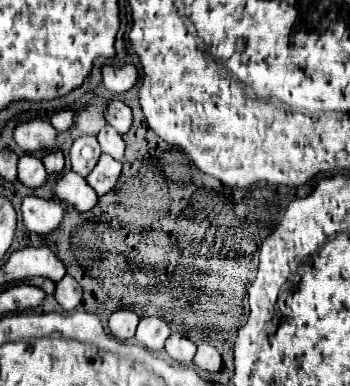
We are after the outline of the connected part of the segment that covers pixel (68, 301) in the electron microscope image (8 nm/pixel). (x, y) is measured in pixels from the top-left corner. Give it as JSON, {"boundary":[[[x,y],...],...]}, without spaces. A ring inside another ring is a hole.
{"boundary":[[[63,276],[63,280],[57,282],[53,296],[61,304],[63,310],[73,310],[81,302],[81,294],[83,294],[83,290],[77,284],[77,280],[73,280],[71,276]]]}

